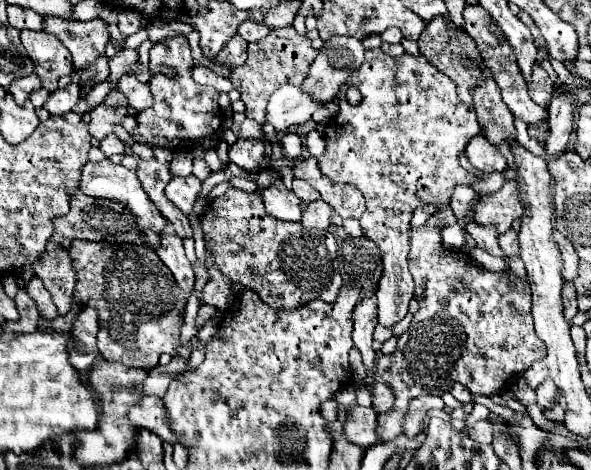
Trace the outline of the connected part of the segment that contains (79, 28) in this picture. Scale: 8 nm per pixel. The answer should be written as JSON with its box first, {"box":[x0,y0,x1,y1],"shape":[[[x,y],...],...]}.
{"box":[44,19,110,87],"shape":[[[44,19],[44,31],[56,35],[72,53],[74,71],[72,75],[59,79],[58,87],[69,83],[80,83],[82,73],[92,65],[96,58],[105,53],[105,44],[110,41],[108,23],[102,19],[64,23],[64,19]]]}

